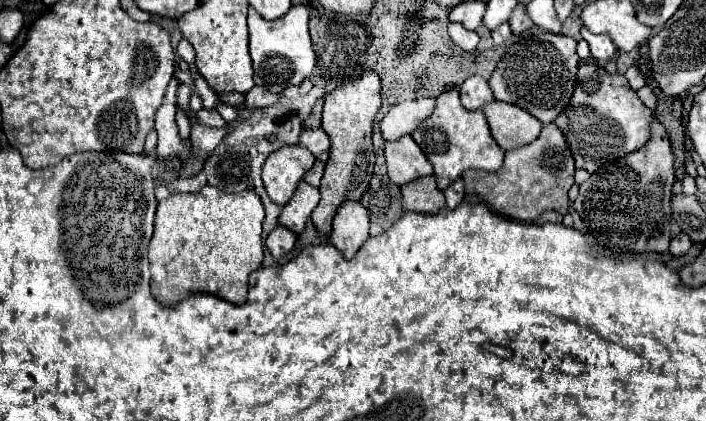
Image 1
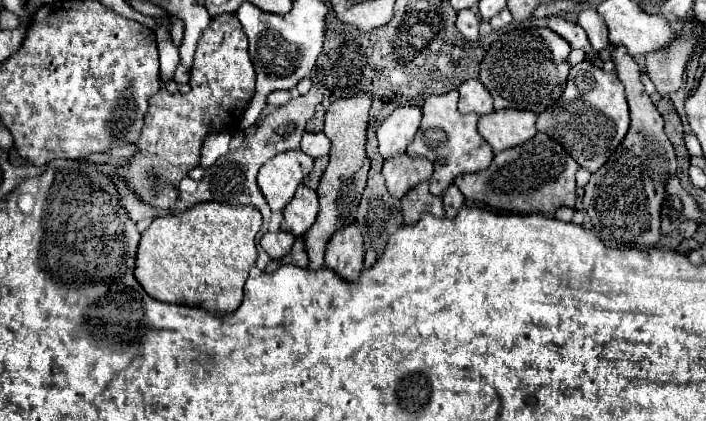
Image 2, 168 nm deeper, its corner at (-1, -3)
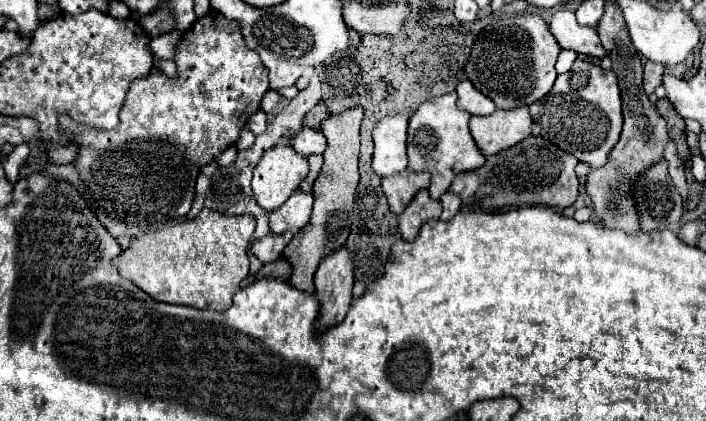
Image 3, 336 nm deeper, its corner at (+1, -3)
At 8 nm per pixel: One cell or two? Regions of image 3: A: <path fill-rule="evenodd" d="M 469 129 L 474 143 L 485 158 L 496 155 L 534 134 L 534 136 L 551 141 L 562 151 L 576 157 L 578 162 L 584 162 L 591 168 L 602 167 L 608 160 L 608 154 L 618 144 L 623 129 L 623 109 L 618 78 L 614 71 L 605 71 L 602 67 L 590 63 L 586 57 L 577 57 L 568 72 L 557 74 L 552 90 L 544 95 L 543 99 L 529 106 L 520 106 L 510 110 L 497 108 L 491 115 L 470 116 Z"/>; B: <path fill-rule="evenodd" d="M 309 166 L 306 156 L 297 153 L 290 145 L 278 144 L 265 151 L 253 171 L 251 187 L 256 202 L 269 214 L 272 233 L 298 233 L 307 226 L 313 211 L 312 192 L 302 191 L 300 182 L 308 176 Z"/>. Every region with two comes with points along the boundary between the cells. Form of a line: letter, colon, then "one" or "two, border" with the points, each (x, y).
A: two, border (529, 106), (528, 112), (532, 122), (530, 127), (531, 133)
B: two, border (298, 187), (283, 203), (268, 213)

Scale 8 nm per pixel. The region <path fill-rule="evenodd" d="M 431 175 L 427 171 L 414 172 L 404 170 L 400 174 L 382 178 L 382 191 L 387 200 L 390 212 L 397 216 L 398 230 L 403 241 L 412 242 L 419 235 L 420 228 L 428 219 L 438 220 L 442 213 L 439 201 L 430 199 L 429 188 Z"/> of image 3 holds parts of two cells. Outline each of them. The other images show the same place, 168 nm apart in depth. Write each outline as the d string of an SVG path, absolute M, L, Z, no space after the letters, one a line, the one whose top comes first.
M404 170L400 174L382 178L382 191L390 212L400 216L418 191L430 186L431 175L427 171Z
M422 189L408 204L404 212L397 216L398 230L403 241L412 242L419 235L420 228L428 219L438 220L442 213L439 201L430 199L429 191Z

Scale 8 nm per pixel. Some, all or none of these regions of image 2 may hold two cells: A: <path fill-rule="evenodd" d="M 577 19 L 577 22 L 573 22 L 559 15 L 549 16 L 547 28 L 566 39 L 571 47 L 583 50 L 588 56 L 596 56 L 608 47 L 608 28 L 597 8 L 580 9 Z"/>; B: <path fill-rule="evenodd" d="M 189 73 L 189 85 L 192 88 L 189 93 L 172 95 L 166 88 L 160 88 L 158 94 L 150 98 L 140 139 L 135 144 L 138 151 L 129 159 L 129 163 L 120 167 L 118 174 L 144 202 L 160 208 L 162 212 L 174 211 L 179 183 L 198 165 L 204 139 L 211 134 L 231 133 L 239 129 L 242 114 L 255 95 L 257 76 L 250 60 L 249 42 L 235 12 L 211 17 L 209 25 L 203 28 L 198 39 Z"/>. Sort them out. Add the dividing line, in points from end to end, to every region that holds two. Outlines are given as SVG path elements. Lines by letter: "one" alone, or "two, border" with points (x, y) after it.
A: two, border (577, 22), (587, 37), (592, 54)
B: one

